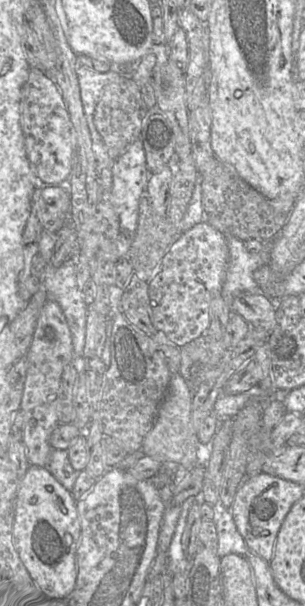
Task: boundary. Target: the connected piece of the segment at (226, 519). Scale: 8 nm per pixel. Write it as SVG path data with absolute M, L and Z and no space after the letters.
M213 505L213 507L216 511L213 521L218 534L217 555L219 558L228 554L237 554L243 557L253 554L238 531L230 510L223 505Z

